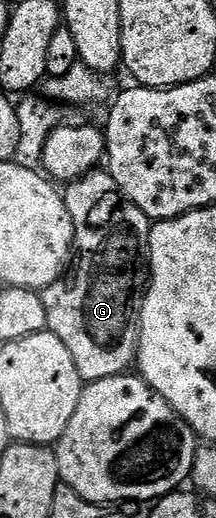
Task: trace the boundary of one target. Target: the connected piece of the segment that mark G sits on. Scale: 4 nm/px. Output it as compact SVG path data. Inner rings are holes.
M102 168L95 170L93 174L85 174L83 178L78 178L69 183L65 187L64 197L74 225L74 244L78 267L74 271L71 269L65 276L57 278L52 285L41 291L42 303L46 309L46 330L56 335L60 340L60 344L64 344L64 348L68 348L68 352L72 355L72 360L76 360L76 372L80 372L83 383L95 382L96 380L104 380L108 376L125 374L135 365L138 356L138 323L140 321L142 299L146 296L150 281L150 227L152 219L144 212L140 212L140 208L136 208L136 204L132 204L132 200L128 200L122 194L122 189L116 184L114 177Z

